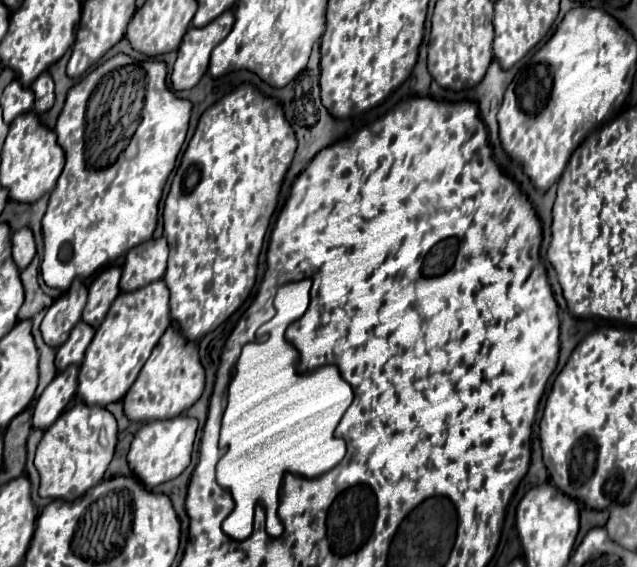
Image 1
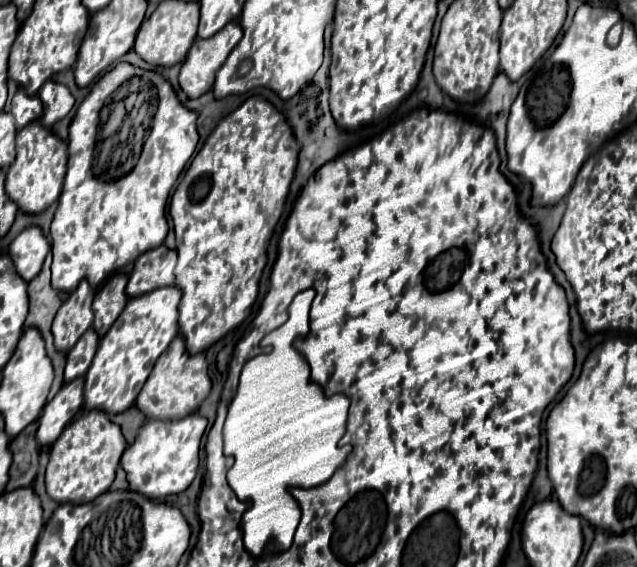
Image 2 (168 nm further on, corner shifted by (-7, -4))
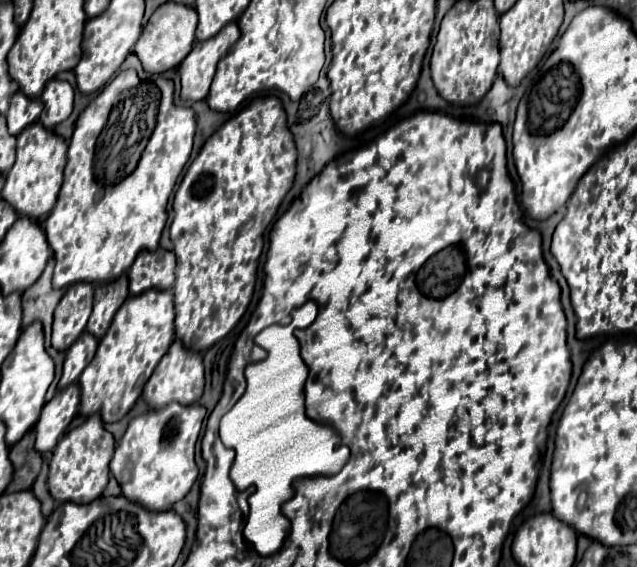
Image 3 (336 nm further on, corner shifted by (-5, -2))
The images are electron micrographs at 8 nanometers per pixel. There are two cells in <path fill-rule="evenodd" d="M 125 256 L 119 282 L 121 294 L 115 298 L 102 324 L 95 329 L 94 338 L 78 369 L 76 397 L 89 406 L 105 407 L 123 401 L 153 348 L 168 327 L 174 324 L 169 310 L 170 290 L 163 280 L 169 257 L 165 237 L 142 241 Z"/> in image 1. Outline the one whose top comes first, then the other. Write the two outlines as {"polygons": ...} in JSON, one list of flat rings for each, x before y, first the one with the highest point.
{"polygons":[[[161,237,142,241,125,256,119,288,121,292,132,292,163,279,169,257,167,240]],[[163,279,132,292,121,292,86,349,79,366,77,396,89,406,105,407,123,401,133,387,142,366,149,359,164,332,174,324,169,310,170,290]]]}

